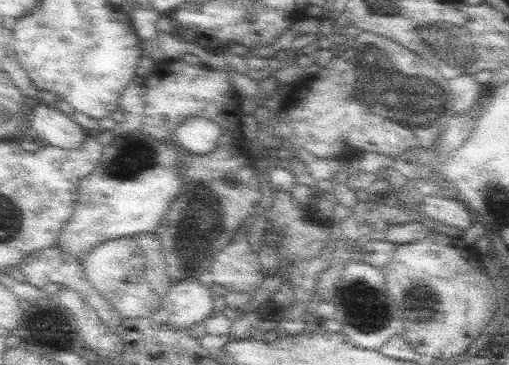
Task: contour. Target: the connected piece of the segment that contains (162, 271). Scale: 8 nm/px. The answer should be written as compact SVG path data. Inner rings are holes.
M154 232L139 233L132 236L143 249L146 258L144 270L146 279L159 295L161 300L170 289L170 278L167 270L166 256L159 237Z

